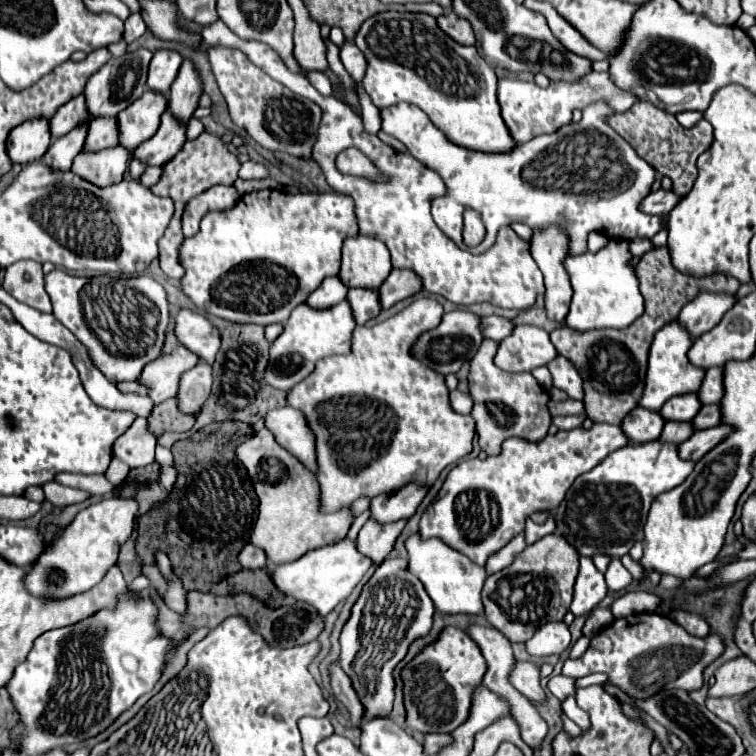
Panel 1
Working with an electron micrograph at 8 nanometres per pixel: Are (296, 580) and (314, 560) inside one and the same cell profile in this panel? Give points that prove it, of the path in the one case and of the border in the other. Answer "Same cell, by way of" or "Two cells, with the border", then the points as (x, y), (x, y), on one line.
Same cell, by way of (308, 571)

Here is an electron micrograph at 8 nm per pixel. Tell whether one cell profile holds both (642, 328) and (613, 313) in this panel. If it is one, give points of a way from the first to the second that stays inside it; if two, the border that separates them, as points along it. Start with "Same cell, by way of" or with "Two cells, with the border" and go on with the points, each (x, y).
Two cells, with the border (578, 331), (624, 329), (629, 327), (631, 323), (634, 323), (635, 319), (638, 319), (644, 313), (644, 297), (639, 291), (638, 282)

